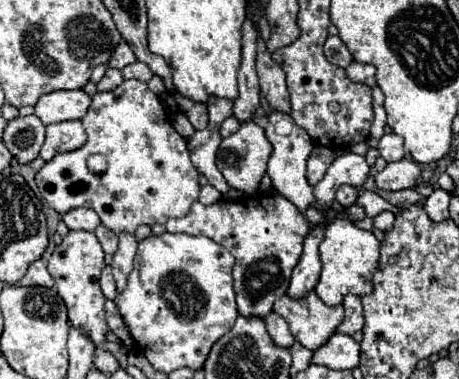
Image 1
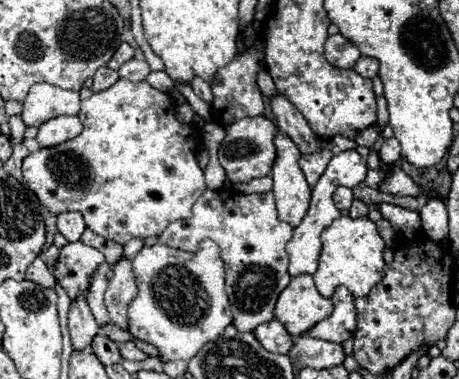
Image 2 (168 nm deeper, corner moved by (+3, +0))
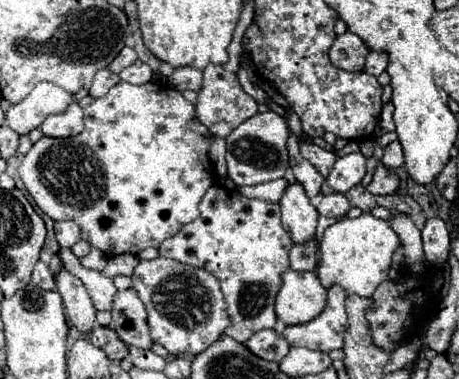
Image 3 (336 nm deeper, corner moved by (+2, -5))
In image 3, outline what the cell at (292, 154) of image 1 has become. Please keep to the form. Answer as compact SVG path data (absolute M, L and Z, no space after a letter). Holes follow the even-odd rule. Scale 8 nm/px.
M293 182L285 188L279 206L281 206L281 224L295 244L307 242L309 238L315 236L319 212L311 204L299 182Z

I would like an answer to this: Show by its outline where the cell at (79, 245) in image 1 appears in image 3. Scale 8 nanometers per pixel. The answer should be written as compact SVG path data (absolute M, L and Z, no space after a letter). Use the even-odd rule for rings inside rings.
M91 250L87 256L83 256L81 258L81 264L85 266L85 268L95 268L95 270L103 270L105 268L105 264L107 264L107 256L101 252L101 250Z

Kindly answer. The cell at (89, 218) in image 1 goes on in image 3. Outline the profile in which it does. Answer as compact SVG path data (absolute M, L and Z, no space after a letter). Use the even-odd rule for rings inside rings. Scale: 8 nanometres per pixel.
M73 220L55 222L55 234L57 234L59 246L63 248L71 248L75 242L81 240L81 228Z

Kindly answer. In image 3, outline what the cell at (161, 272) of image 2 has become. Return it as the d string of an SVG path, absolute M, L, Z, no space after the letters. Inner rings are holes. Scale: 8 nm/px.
M159 256L155 260L139 260L131 280L147 308L151 340L165 346L171 354L199 354L231 326L219 280L203 268Z

